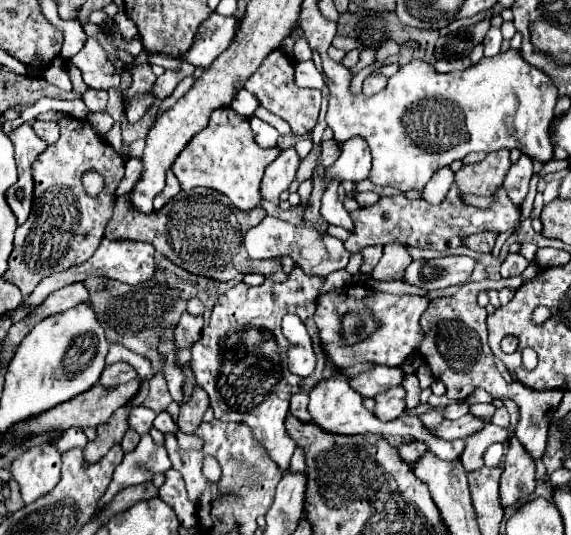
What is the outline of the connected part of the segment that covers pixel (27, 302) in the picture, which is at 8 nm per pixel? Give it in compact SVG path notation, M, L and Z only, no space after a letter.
M102 239L100 247L94 251L94 255L78 265L78 267L72 267L64 273L56 273L48 279L42 279L38 285L36 285L36 291L32 291L30 297L26 297L22 301L22 307L24 309L34 309L38 307L52 291L58 291L66 285L72 285L72 283L82 283L86 281L88 277L108 277L108 279L116 279L116 281L122 281L122 283L128 283L128 285L136 285L136 283L146 283L148 279L152 279L152 275L156 273L156 259L154 259L154 247L148 245L148 243L140 243L140 241L110 241L110 239Z

